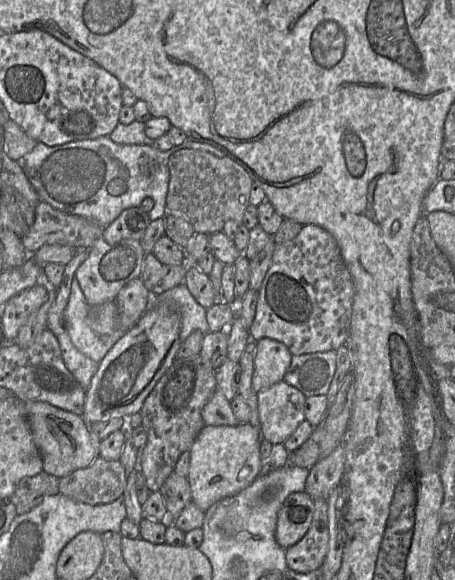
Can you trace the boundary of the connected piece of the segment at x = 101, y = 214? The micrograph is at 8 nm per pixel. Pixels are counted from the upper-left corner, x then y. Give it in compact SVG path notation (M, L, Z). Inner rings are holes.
M102 136L57 146L37 142L35 147L17 162L40 201L67 214L92 219L106 228L123 210L139 207L145 198L151 198L155 202L148 212L151 221L165 218L168 214L166 196L170 178L168 159L181 149L207 151L219 157L228 154L211 144L189 138L167 151L160 151L152 145L117 144L109 136ZM155 163L158 165L156 170L153 169Z

